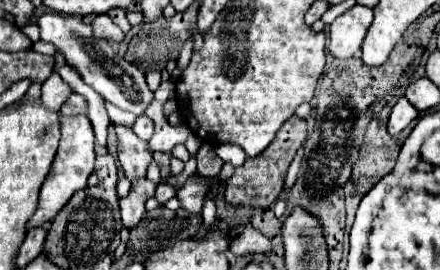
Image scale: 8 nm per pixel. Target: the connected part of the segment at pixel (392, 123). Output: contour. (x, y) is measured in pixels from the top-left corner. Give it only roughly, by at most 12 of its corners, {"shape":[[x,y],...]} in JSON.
{"shape":[[405,97],[393,105],[387,131],[397,137],[417,111]]}

